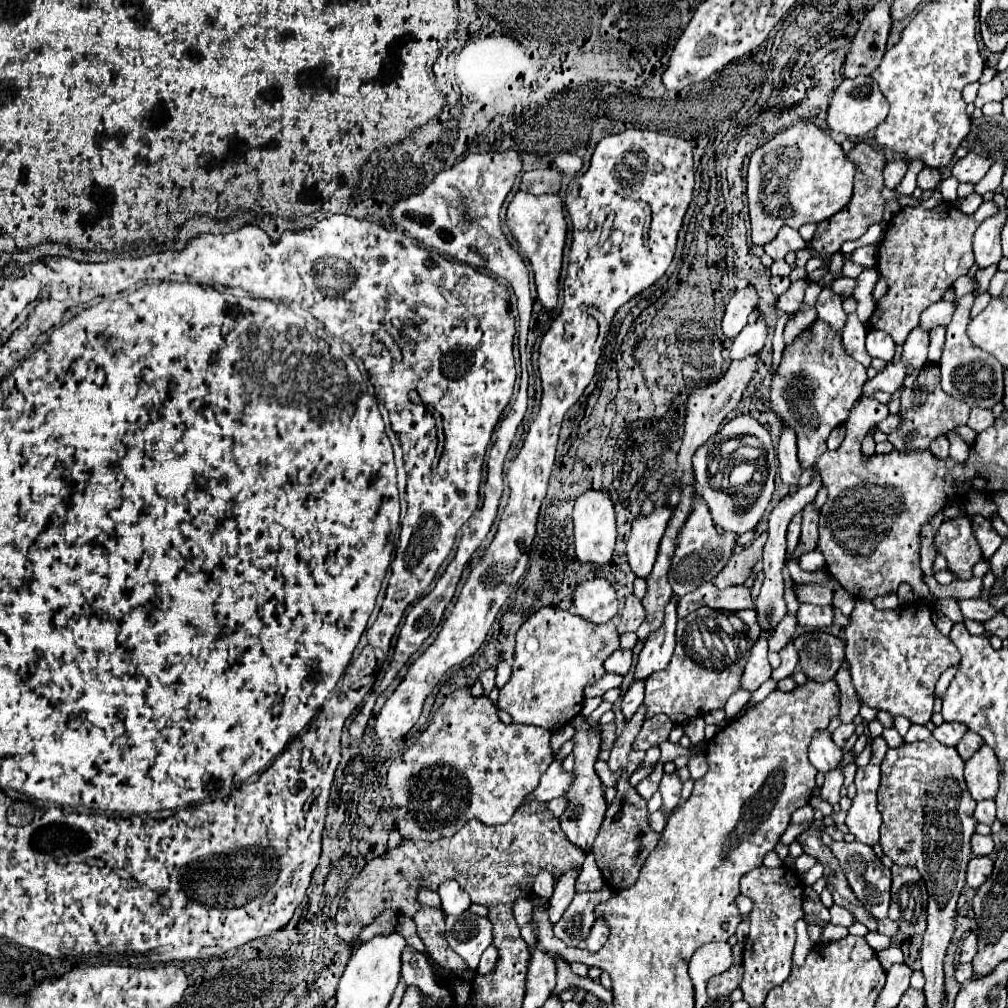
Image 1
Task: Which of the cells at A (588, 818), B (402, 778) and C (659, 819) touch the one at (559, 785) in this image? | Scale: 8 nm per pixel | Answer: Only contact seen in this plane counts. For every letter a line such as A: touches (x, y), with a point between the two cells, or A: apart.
A: touches (569, 783)
B: touches (538, 782)
C: apart

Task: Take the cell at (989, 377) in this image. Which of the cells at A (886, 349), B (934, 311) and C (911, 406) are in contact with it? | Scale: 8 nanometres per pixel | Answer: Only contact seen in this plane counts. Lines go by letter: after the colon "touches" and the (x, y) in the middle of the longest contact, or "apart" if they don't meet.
A: apart
B: touches (952, 314)
C: touches (949, 393)

